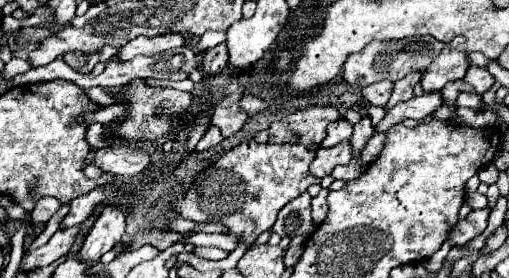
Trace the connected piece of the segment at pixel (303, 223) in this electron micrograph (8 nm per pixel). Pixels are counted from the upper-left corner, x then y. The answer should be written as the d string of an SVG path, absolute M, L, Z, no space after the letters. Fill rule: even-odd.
M304 192L292 202L288 202L280 214L272 232L280 236L308 236L312 232L312 216L310 216L310 194Z

